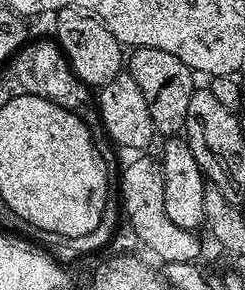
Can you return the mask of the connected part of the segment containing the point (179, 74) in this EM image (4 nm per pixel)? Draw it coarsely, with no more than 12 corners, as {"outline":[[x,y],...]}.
{"outline":[[138,47],[128,57],[163,138],[181,134],[195,74],[176,55]]}

